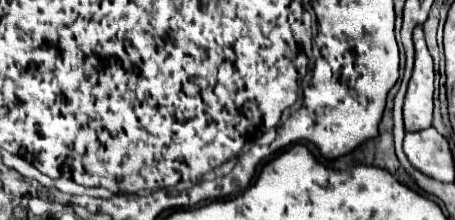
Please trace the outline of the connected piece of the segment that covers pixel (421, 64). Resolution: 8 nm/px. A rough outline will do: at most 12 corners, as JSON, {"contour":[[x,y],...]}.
{"contour":[[422,25],[416,61],[404,97],[406,131],[432,125],[434,69]]}

